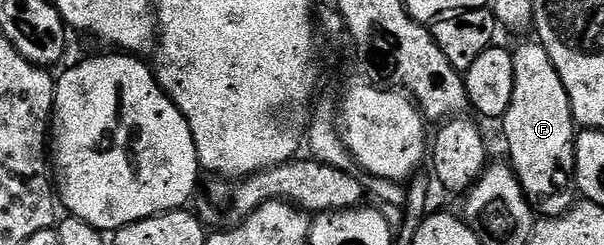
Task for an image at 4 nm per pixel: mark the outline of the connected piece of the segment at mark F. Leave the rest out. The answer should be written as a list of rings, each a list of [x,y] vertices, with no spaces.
[[[537,41],[513,48],[512,104],[503,115],[504,137],[512,160],[510,166],[521,183],[531,208],[543,218],[565,214],[577,197],[574,179],[575,144],[578,134],[560,75],[552,65],[552,57]]]

